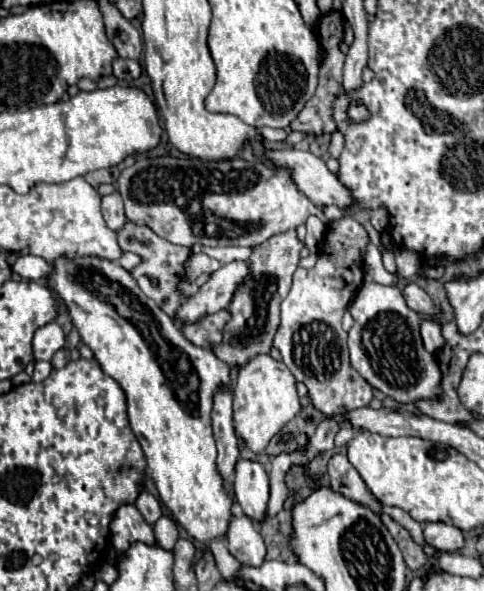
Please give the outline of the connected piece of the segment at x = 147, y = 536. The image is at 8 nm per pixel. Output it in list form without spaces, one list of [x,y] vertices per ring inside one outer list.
[[[127,504],[117,510],[117,516],[111,522],[111,542],[115,550],[123,554],[135,542],[155,546],[155,536],[153,536],[153,528],[143,520],[139,510]]]

